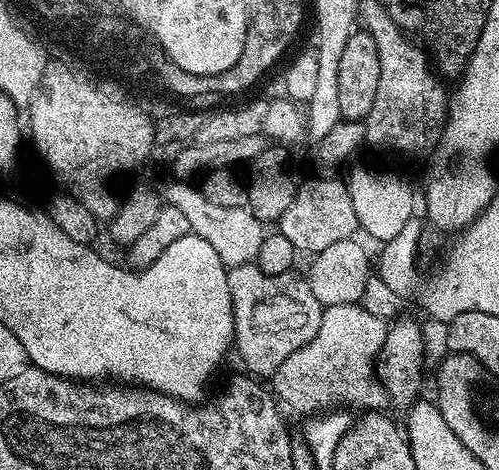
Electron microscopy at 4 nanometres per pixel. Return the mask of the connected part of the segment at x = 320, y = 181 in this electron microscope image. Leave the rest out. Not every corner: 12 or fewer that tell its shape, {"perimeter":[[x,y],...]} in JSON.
{"perimeter":[[331,175],[296,188],[277,220],[300,254],[359,229],[346,184]]}

